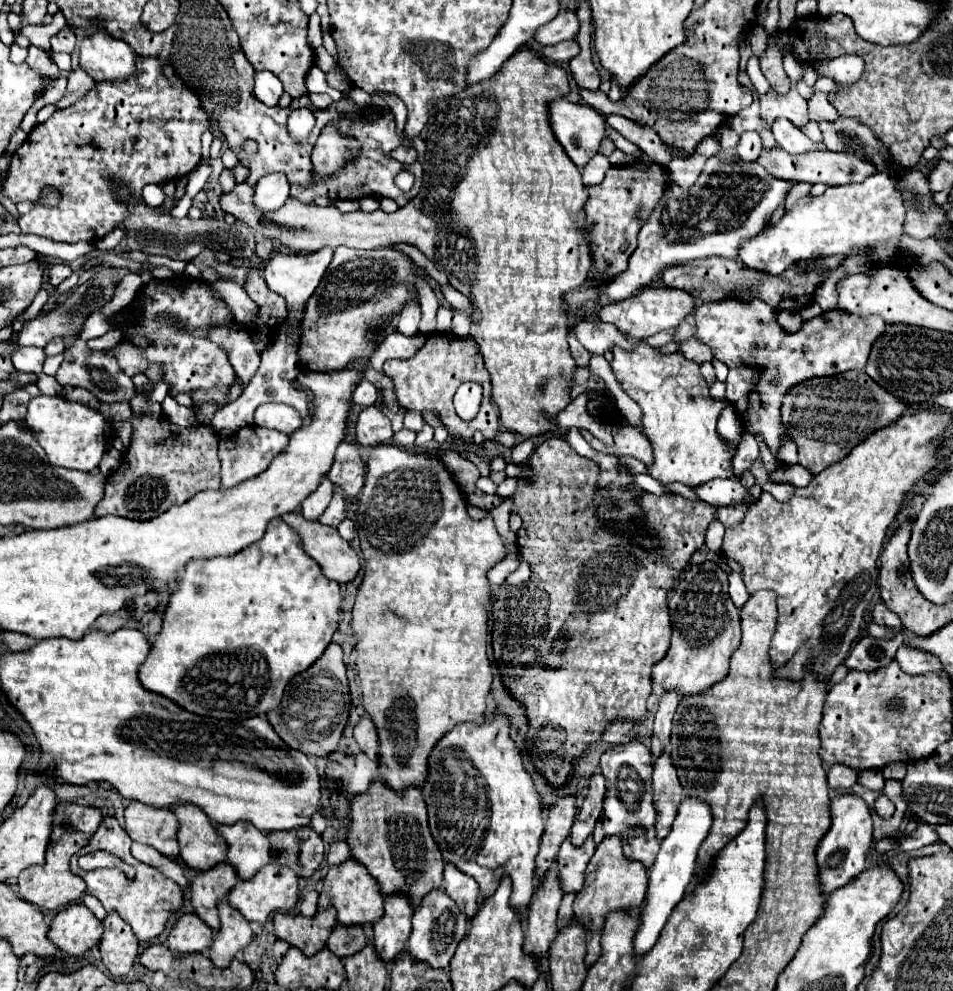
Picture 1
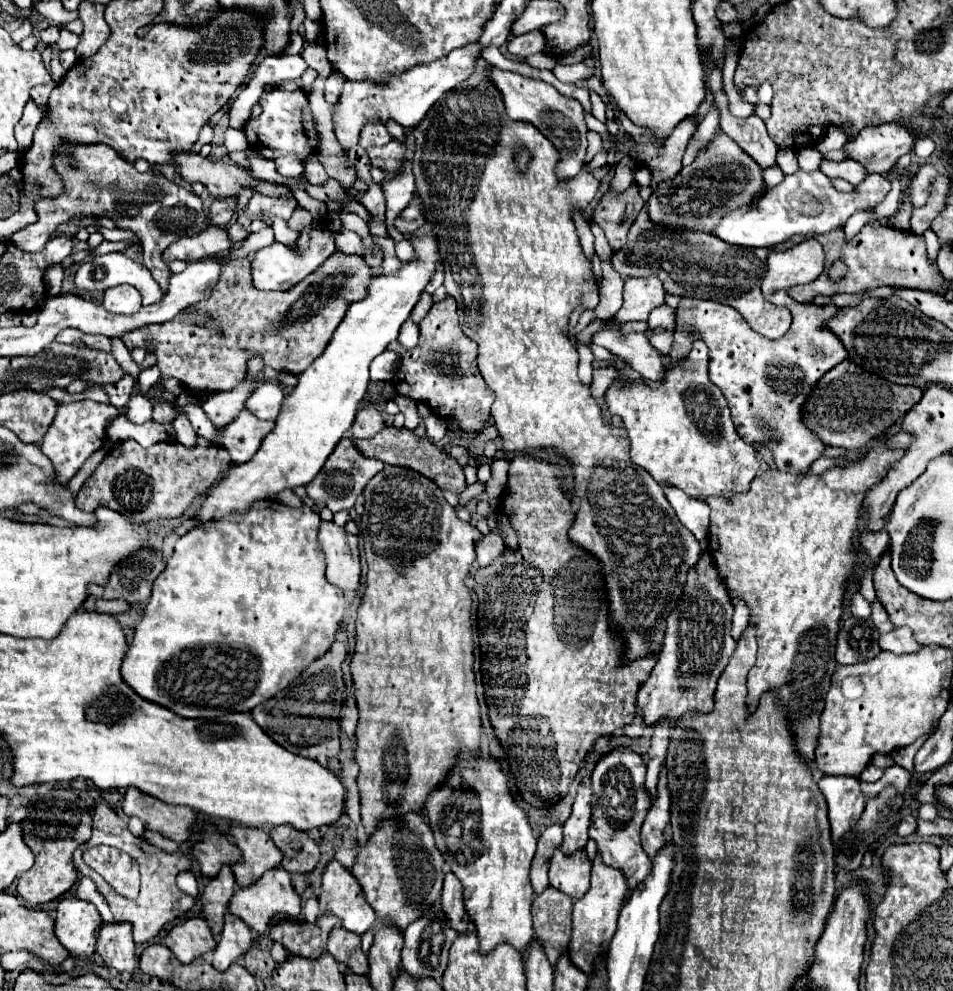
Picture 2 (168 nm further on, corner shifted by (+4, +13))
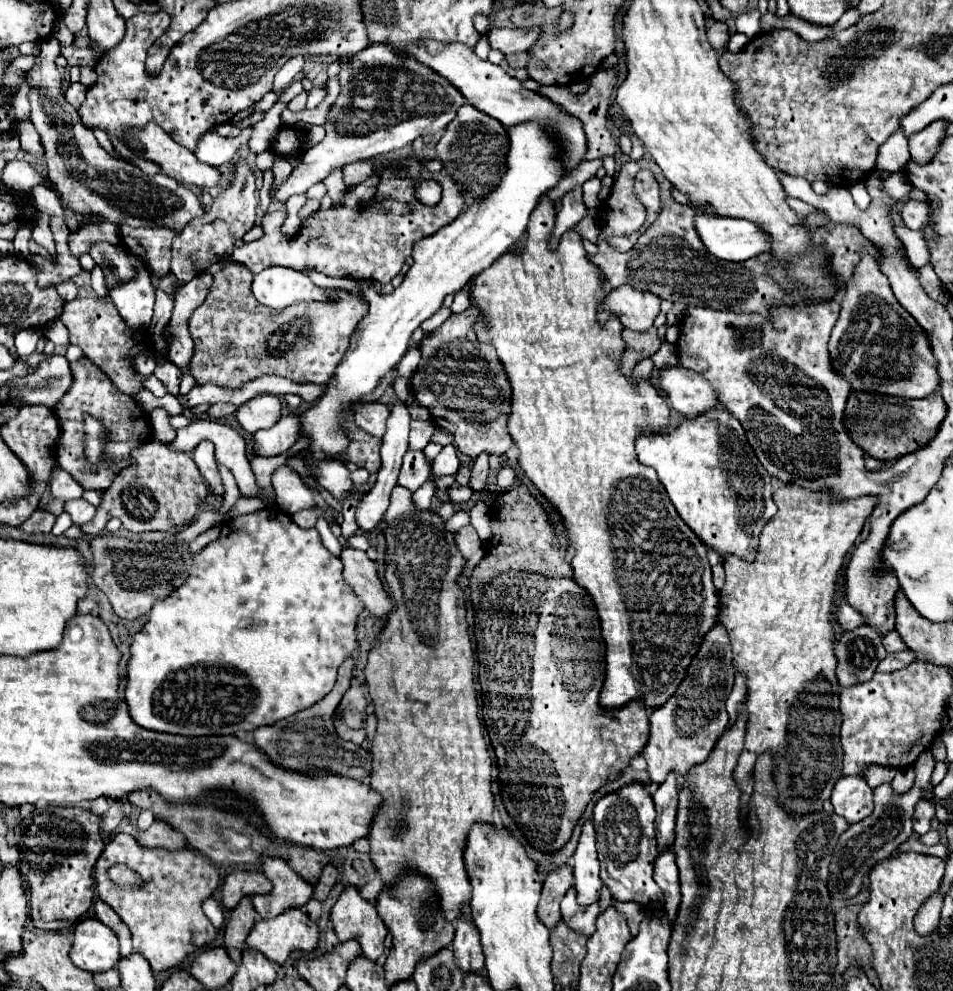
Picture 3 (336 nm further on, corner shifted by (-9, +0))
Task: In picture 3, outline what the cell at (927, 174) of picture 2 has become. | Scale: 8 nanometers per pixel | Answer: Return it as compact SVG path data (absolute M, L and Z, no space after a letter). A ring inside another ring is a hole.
M909 199L909 201L903 205L901 217L903 217L903 223L905 223L909 229L919 231L919 229L929 221L929 203Z

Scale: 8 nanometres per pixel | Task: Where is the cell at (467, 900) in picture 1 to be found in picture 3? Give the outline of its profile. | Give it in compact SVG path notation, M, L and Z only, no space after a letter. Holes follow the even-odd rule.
M461 913L455 921L455 939L453 939L453 953L457 959L457 965L465 973L479 973L483 969L483 949L479 943L479 931L471 923L471 919Z

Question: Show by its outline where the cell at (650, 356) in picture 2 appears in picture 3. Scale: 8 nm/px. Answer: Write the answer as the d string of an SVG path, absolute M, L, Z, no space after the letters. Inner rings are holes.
M681 365L659 369L659 389L665 393L669 407L679 411L683 417L697 417L717 403L717 393L709 383Z

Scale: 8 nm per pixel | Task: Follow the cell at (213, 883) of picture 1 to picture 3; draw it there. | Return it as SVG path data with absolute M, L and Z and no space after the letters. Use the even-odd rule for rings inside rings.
M243 897L235 909L231 909L227 927L225 927L225 949L229 957L239 963L241 951L245 949L245 939L255 923L255 911L249 897Z

